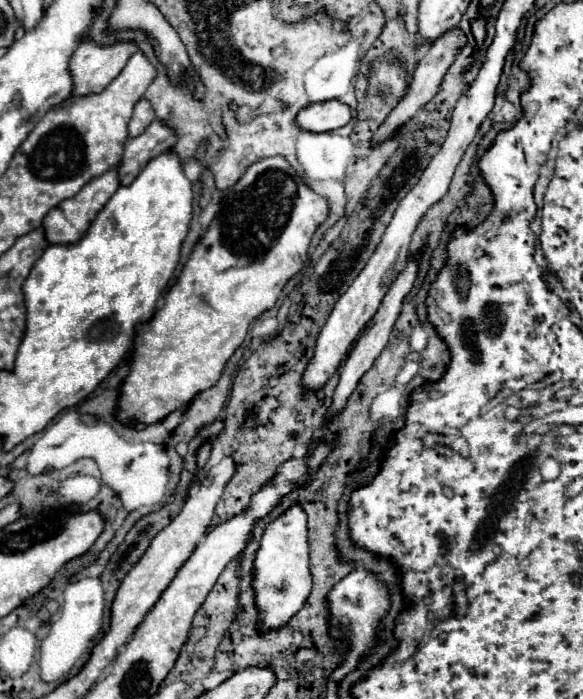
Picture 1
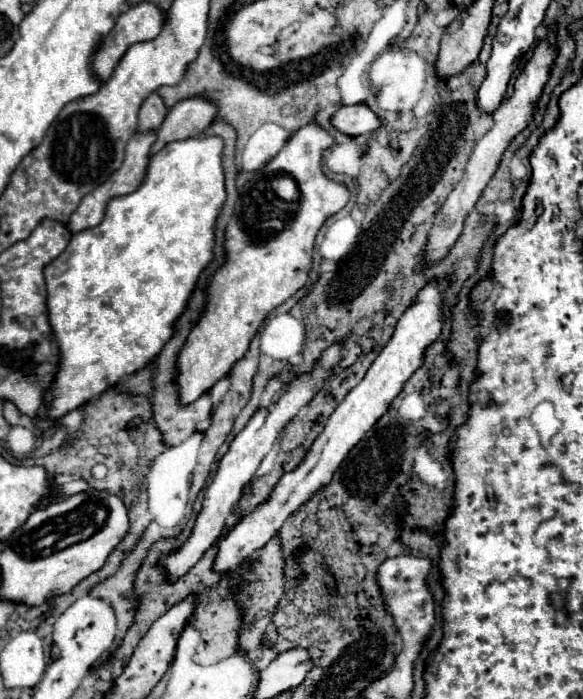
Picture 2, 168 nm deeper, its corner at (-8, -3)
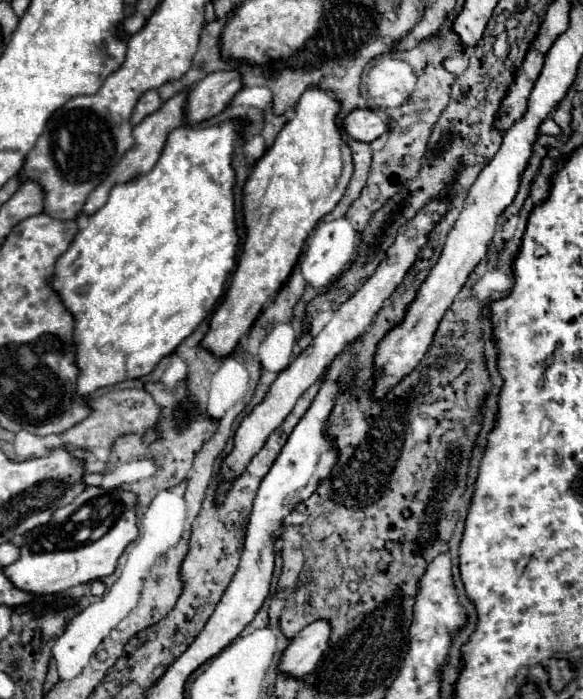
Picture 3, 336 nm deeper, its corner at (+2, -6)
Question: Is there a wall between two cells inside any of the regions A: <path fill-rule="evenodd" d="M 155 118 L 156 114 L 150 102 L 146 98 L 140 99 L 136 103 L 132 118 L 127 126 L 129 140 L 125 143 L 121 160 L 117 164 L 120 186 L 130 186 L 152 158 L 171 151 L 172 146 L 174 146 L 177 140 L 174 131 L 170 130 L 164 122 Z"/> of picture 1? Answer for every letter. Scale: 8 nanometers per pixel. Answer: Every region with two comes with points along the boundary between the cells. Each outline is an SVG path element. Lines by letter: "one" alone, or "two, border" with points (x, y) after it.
A: two, border (154, 118), (138, 135), (129, 138)

